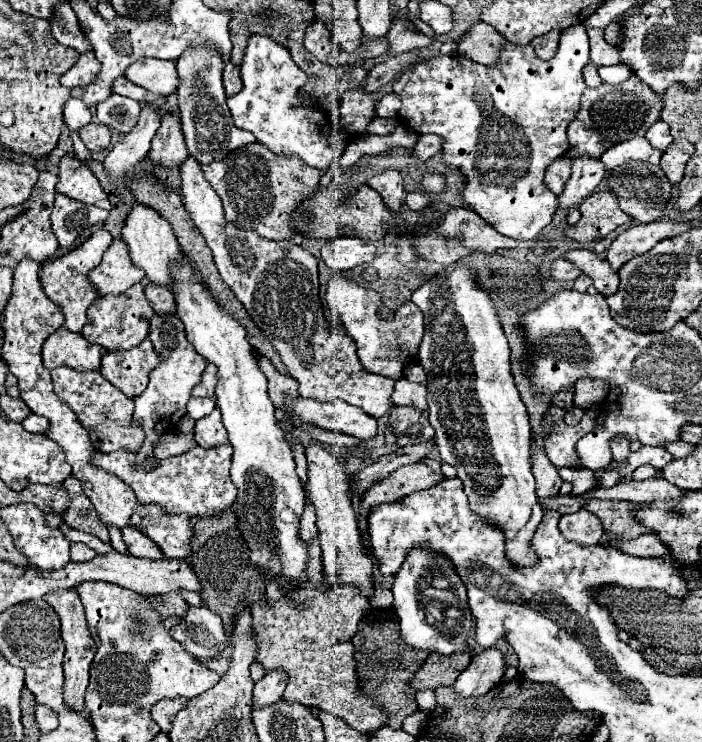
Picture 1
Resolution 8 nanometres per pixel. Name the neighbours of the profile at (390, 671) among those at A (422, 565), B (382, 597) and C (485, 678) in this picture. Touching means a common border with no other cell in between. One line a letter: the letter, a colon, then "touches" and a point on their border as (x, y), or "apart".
A: touches (400, 634)
B: touches (381, 608)
C: apart

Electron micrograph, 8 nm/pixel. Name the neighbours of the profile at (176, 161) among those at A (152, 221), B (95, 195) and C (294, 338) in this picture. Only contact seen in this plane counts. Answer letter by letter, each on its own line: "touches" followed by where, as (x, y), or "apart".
A: apart
B: apart
C: touches (183, 162)

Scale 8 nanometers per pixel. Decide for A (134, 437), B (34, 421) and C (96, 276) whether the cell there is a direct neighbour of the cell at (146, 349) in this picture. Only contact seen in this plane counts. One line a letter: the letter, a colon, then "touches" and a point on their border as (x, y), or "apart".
A: touches (115, 385)
B: apart
C: apart

